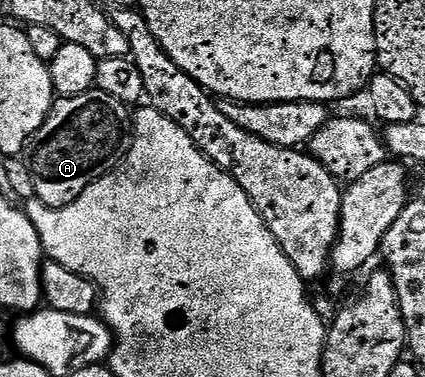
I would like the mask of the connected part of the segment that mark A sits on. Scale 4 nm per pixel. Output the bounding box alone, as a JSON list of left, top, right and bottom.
[27,90,133,208]

